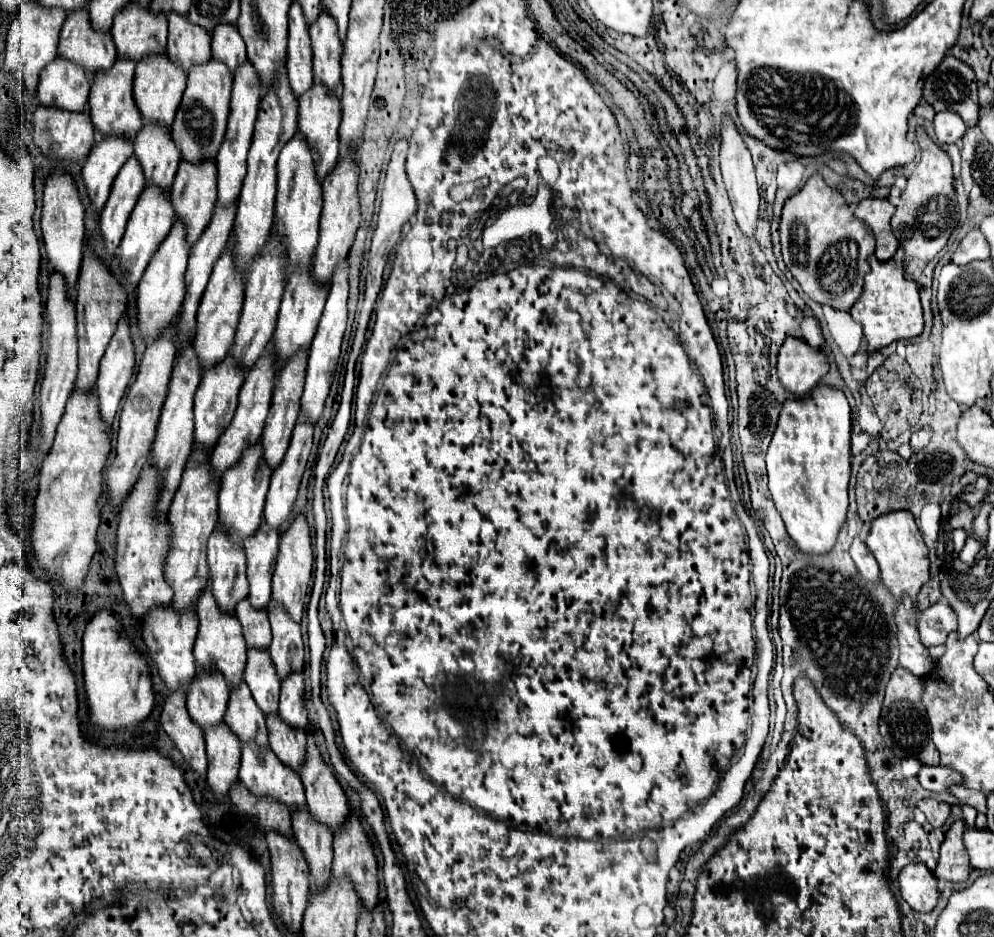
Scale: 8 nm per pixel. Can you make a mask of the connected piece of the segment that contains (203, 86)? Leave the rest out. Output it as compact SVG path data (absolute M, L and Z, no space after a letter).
M209 60L203 66L193 66L191 72L187 74L187 88L183 92L183 100L171 128L171 136L175 146L179 148L181 160L187 160L191 164L215 162L219 146L223 144L227 132L231 82L233 82L231 72L227 70L225 64L217 60Z

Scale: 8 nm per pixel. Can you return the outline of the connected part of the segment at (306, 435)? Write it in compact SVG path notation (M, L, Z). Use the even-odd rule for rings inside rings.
M301 416L297 420L295 430L293 430L293 438L289 442L289 450L287 450L283 462L279 464L275 474L271 474L271 486L269 486L269 492L267 492L267 502L265 502L263 516L265 516L265 522L275 530L279 530L283 526L283 522L287 522L287 518L291 516L291 510L293 510L293 504L295 504L295 498L297 498L297 490L299 490L303 472L305 472L305 466L307 466L309 452L311 452L311 442L313 442L313 426L307 422L307 418Z

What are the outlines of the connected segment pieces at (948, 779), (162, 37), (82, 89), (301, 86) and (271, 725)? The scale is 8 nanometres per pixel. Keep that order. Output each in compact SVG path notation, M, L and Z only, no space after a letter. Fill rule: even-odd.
M921 766L917 778L919 778L919 784L923 784L923 788L929 790L929 792L943 792L943 790L947 790L949 786L953 786L955 782L961 780L957 774L949 772L949 770L943 768L943 766L935 766L935 768L931 768L931 766Z
M127 6L113 22L111 36L117 56L139 62L149 54L163 54L167 48L167 18L153 16L139 6Z
M55 58L41 72L37 98L41 106L51 106L67 112L83 112L89 98L89 78L83 68Z
M293 2L289 10L289 48L287 48L287 76L295 98L301 98L313 84L311 70L311 42L307 22L299 4Z
M279 716L267 718L269 746L275 756L291 770L301 772L307 762L307 734L305 730L285 726Z

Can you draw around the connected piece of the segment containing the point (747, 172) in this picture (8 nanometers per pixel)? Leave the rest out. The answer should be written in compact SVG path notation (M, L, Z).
M731 120L723 122L723 130L721 130L721 172L723 172L723 180L729 192L729 200L733 206L733 214L737 218L737 226L739 230L747 236L747 238L755 238L755 226L759 220L759 190L757 190L757 180L755 180L755 168L751 162L751 154L745 148L741 134L735 130L735 124Z

